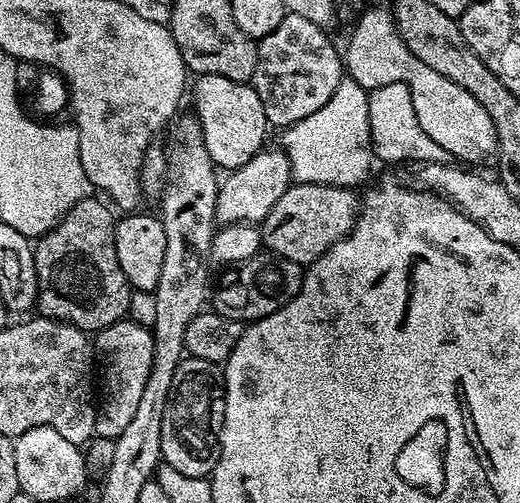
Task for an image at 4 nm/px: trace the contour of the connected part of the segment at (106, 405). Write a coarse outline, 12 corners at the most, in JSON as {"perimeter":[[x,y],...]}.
{"perimeter":[[132,320],[96,331],[105,373],[94,435],[134,419],[152,366],[153,331]]}

